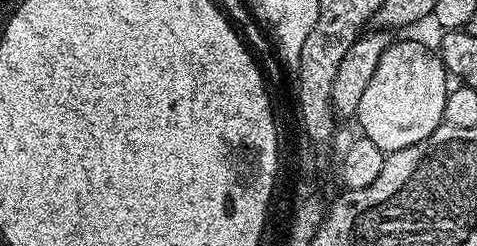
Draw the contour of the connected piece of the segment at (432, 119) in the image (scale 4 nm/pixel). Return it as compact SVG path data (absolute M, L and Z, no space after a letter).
M412 39L401 43L392 41L382 53L374 77L370 77L366 93L362 93L362 101L358 101L354 119L364 130L361 131L363 138L374 141L378 149L385 153L406 149L418 145L418 141L426 141L426 137L444 122L449 90L450 76L433 48L431 51L426 44L415 43Z

